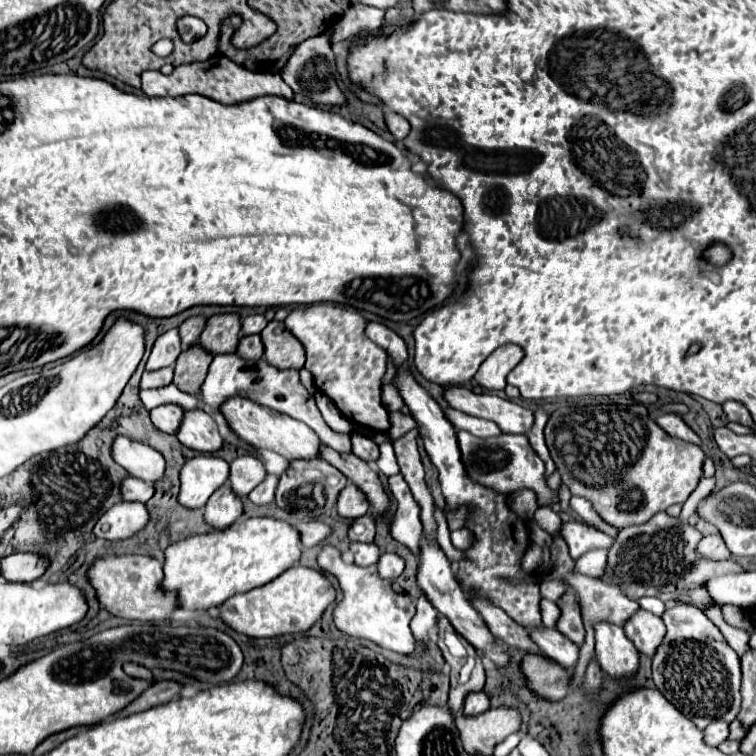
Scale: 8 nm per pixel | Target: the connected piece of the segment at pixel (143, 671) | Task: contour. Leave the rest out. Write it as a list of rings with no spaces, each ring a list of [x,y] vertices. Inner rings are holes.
[[[125,662],[123,664],[123,670],[129,674],[129,676],[137,676],[137,678],[149,678],[151,680],[151,670],[149,668],[145,668],[145,666],[139,666],[139,664],[133,664],[133,662]]]

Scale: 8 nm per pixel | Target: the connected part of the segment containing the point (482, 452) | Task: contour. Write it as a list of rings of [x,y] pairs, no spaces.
[[[457,432],[457,442],[465,472],[473,482],[497,490],[501,494],[511,494],[515,490],[529,488],[535,492],[540,507],[557,503],[557,492],[547,486],[545,464],[531,448],[525,434],[499,434],[495,438],[477,438],[469,432]]]

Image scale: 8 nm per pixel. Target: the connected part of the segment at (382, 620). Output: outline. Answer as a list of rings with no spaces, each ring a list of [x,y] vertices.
[[[331,544],[323,546],[317,562],[325,572],[337,578],[341,588],[341,600],[333,606],[333,620],[339,630],[357,638],[373,640],[379,646],[401,654],[411,654],[415,650],[415,638],[409,628],[409,622],[415,616],[415,604],[397,582],[383,580],[377,572],[377,566],[361,568],[353,562],[345,562],[341,552]]]

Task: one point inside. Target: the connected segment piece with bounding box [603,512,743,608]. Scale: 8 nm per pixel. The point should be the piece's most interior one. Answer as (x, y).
(658, 558)

